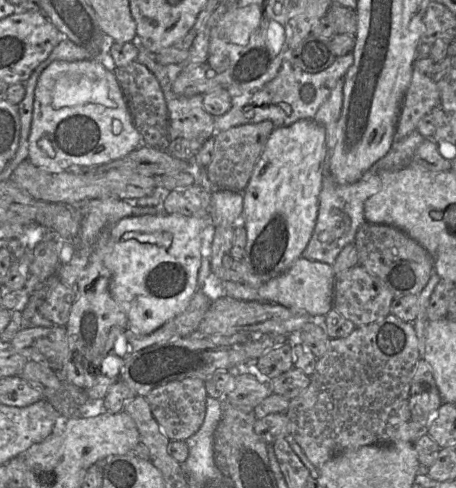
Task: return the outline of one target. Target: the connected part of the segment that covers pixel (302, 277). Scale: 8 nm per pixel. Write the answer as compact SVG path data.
M300 257L285 273L261 286L253 287L228 280L223 282L223 287L225 294L235 299L280 304L315 319L323 319L333 308L334 279L331 265Z

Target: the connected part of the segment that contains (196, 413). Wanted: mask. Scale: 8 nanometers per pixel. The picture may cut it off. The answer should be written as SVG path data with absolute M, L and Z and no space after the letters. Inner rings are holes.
M199 378L170 381L154 388L146 396L154 418L171 441L186 441L200 429L206 415L208 396L205 381Z

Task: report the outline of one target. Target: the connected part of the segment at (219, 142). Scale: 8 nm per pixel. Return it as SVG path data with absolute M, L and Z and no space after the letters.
M265 120L259 123L235 126L226 131L215 133L214 156L206 167L206 175L210 184L216 190L228 190L243 194L274 128L272 121Z

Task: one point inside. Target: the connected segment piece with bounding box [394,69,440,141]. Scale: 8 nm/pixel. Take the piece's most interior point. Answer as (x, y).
(422, 95)

